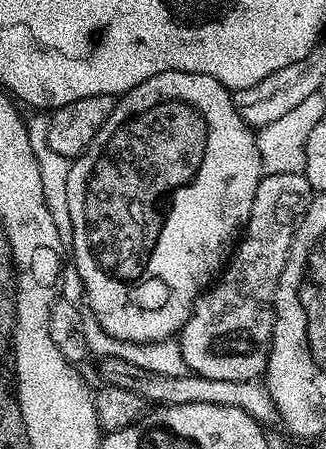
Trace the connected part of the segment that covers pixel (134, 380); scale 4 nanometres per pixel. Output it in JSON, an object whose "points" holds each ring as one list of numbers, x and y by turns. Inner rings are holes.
{"points":[[130,367,119,368,113,371,113,379,111,380,117,386,134,390,147,402,152,401,151,403,158,405,222,404,232,408,239,408,242,412,248,413,253,419,263,425,269,425,270,422,277,420,277,411,275,403,271,399,271,394,268,393,265,384,257,380,248,382,215,381,211,378,201,378,193,373,168,377,166,374,152,374,150,372,142,374]]}

